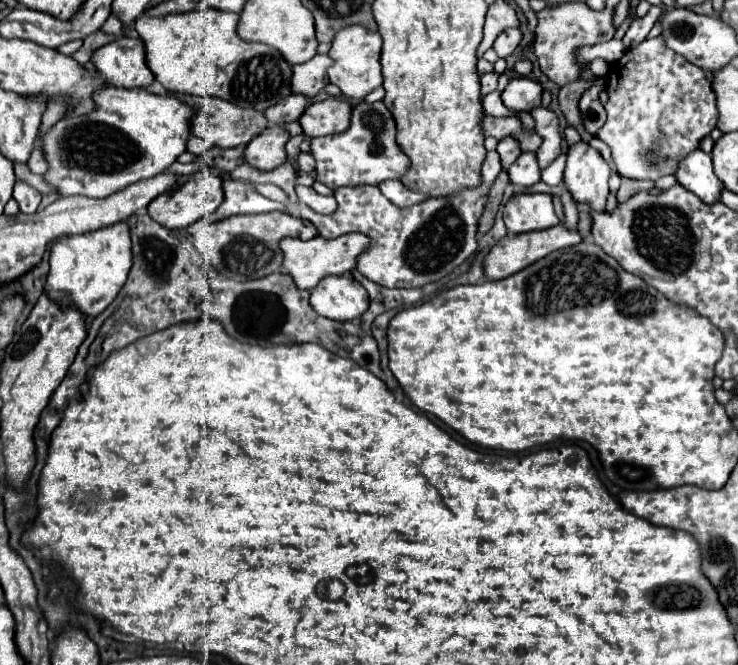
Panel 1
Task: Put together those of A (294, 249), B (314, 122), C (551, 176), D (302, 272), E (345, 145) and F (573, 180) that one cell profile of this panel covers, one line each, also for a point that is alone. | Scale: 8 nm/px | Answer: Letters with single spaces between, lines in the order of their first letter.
A D
B
C
E
F

